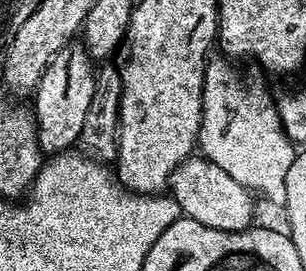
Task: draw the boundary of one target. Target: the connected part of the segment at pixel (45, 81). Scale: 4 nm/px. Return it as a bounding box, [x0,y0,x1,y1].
[33,44,96,156]

